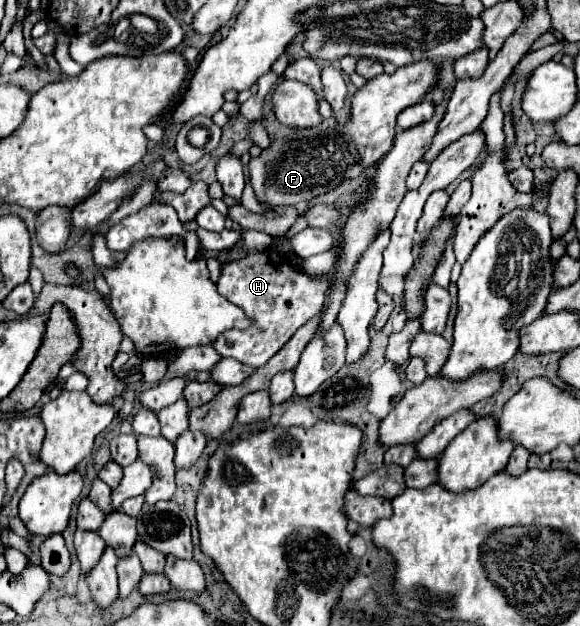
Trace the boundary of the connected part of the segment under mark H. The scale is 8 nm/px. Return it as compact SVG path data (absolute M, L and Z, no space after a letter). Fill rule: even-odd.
M263 250L247 252L237 260L223 262L217 290L229 302L241 306L245 314L255 320L255 326L249 330L227 330L221 338L217 338L213 348L223 358L233 358L251 368L261 368L277 354L277 350L281 350L281 346L285 346L285 342L289 342L297 328L323 310L329 286L325 276L313 278L283 260L275 250Z

